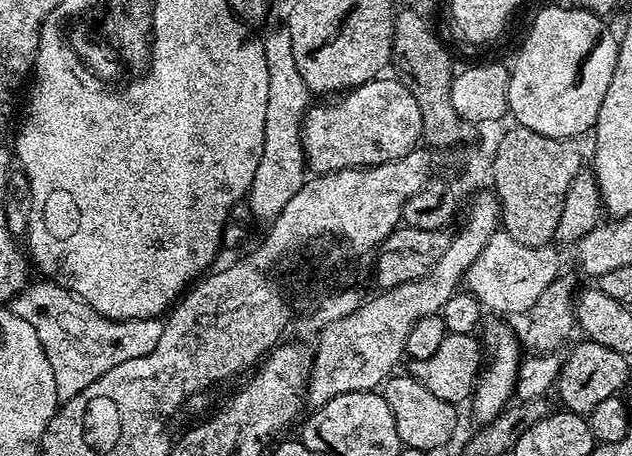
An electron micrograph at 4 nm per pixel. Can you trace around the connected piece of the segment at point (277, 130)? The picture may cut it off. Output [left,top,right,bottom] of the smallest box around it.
[245,26,309,222]

